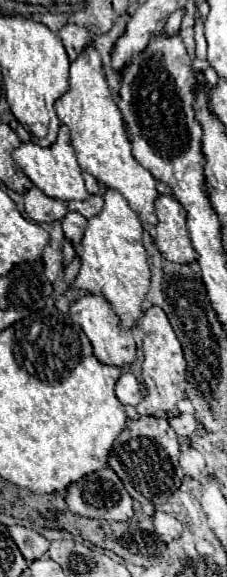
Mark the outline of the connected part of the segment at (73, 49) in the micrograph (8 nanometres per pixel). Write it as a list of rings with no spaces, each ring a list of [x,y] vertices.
[[[66,23],[60,31],[58,31],[64,47],[66,47],[66,53],[70,57],[70,61],[74,61],[84,47],[88,47],[92,43],[88,31],[80,25],[74,25],[74,23]]]

